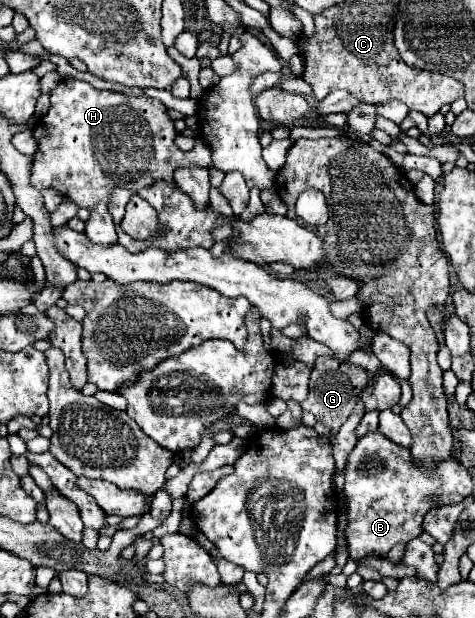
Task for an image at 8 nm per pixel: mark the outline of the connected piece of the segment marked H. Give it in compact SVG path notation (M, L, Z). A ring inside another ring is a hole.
M72 78L62 80L54 88L50 100L52 106L42 118L42 126L34 128L38 150L32 156L30 182L36 190L54 188L80 208L88 208L90 218L86 222L86 236L94 244L110 246L118 242L108 212L108 198L114 188L138 192L158 180L176 186L174 172L178 168L208 168L212 164L206 142L200 142L190 152L182 152L174 144L174 120L160 100L96 90L88 82Z

